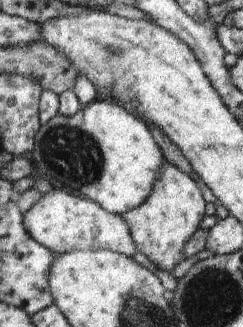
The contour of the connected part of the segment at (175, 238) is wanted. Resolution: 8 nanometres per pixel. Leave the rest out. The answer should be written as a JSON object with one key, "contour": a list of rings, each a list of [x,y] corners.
{"contour":[[[164,162],[150,198],[138,208],[125,212],[122,217],[127,221],[140,252],[160,270],[171,272],[178,262],[185,259],[183,248],[198,231],[198,226],[204,218],[204,204],[206,202],[190,175]]]}

